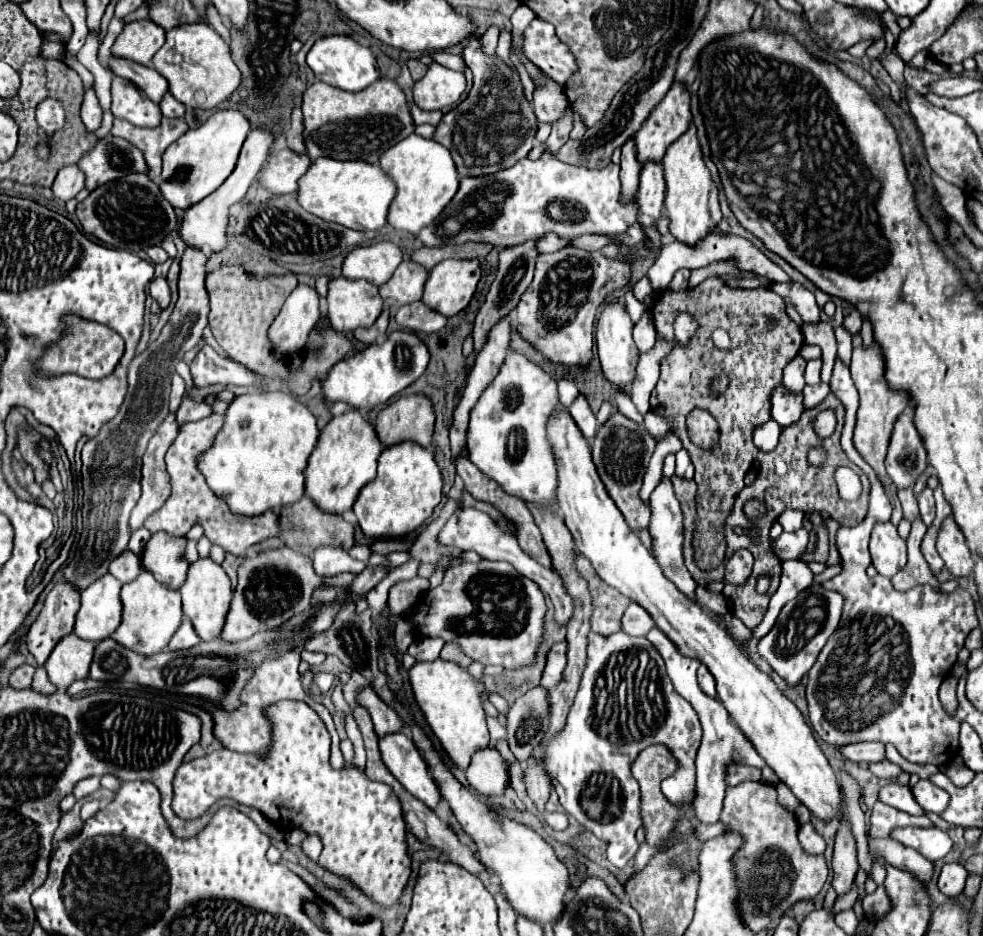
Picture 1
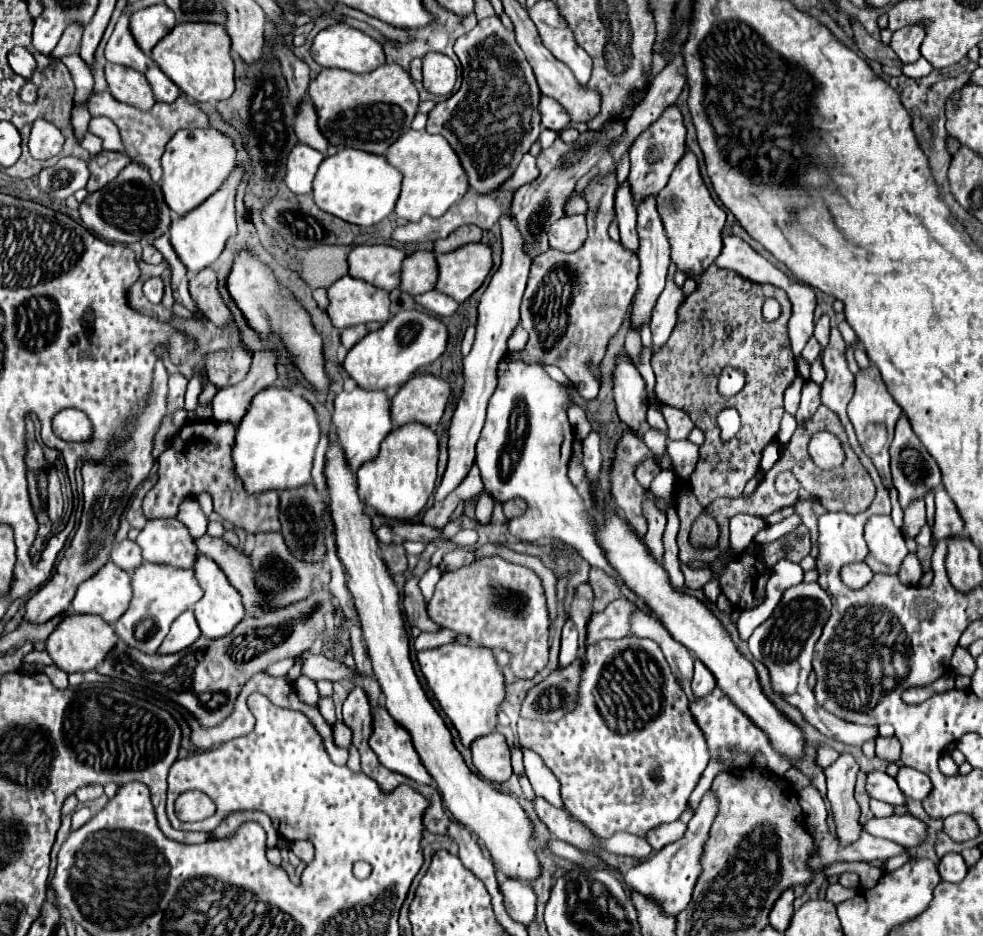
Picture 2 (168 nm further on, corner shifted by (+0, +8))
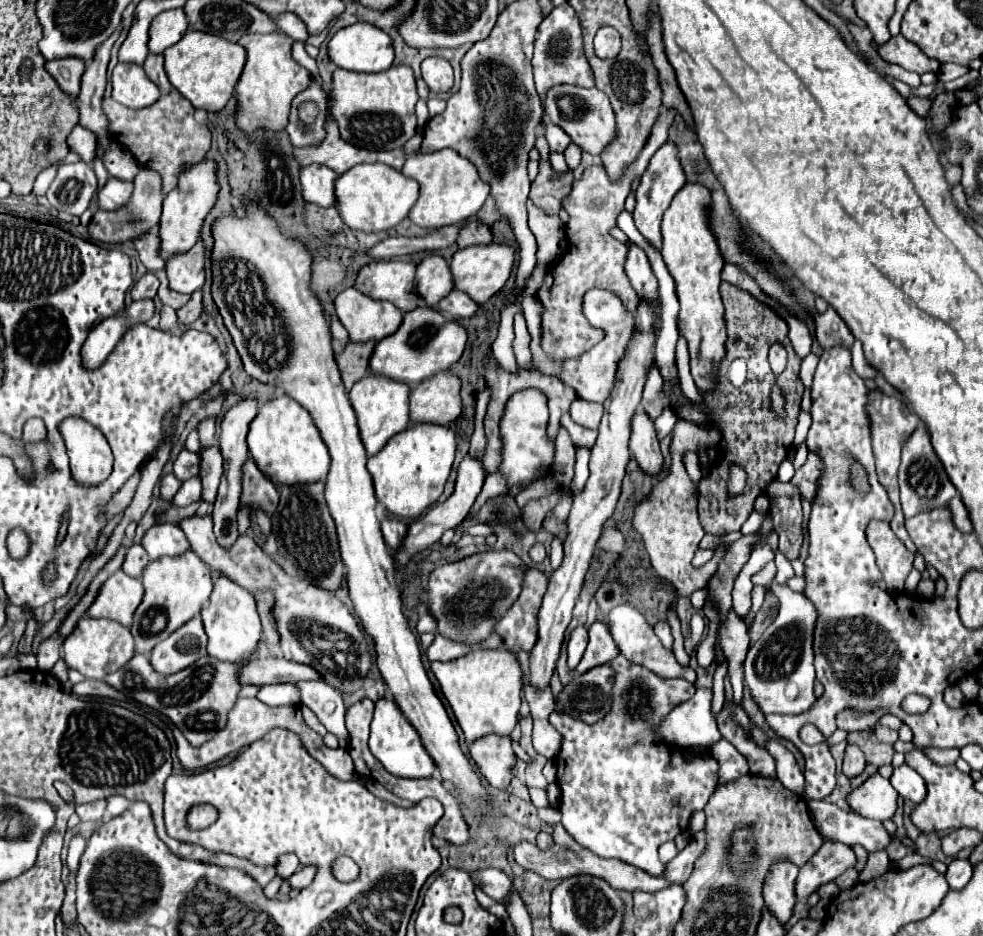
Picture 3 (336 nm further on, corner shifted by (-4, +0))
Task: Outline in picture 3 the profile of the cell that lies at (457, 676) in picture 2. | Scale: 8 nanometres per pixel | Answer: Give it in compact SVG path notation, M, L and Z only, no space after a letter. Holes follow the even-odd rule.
M474 648L466 656L452 662L432 662L432 672L440 682L442 694L448 700L466 740L472 742L486 734L510 736L520 716L520 692L524 688L522 670L516 654L506 652L506 648Z

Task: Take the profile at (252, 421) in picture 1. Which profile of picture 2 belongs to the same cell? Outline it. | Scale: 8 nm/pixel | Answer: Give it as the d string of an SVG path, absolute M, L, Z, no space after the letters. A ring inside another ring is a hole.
M264 388L250 400L246 416L236 428L232 448L234 474L242 480L246 494L298 488L310 482L314 448L320 440L320 426L314 408L288 388Z

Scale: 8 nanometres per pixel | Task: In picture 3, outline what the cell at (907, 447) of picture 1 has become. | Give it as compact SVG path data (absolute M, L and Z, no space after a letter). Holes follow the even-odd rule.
M922 422L902 448L902 464L900 464L898 480L900 480L900 502L902 502L902 510L906 518L918 514L924 508L948 506L948 502L956 496L956 488L946 476L946 470L930 444L930 432Z

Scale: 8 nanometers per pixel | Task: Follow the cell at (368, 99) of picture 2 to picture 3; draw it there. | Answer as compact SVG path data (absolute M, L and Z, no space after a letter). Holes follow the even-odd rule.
M390 66L380 74L360 74L338 68L332 84L332 116L346 142L368 150L402 148L416 132L416 78L410 66Z

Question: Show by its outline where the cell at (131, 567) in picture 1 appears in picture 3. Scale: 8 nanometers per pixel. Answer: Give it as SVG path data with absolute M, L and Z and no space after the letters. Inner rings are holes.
M132 544L126 552L126 558L124 558L124 564L122 564L122 570L128 574L128 576L134 576L138 578L142 574L142 570L148 566L148 554L146 550L140 546L140 544Z

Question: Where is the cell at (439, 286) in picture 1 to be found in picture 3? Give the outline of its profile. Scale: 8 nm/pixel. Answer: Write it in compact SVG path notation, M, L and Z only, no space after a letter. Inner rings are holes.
M476 244L470 248L462 248L454 254L450 268L454 272L454 280L456 280L456 288L466 292L474 302L484 304L486 300L490 300L496 292L500 292L504 288L504 284L508 282L512 268L514 268L514 246L508 244Z

